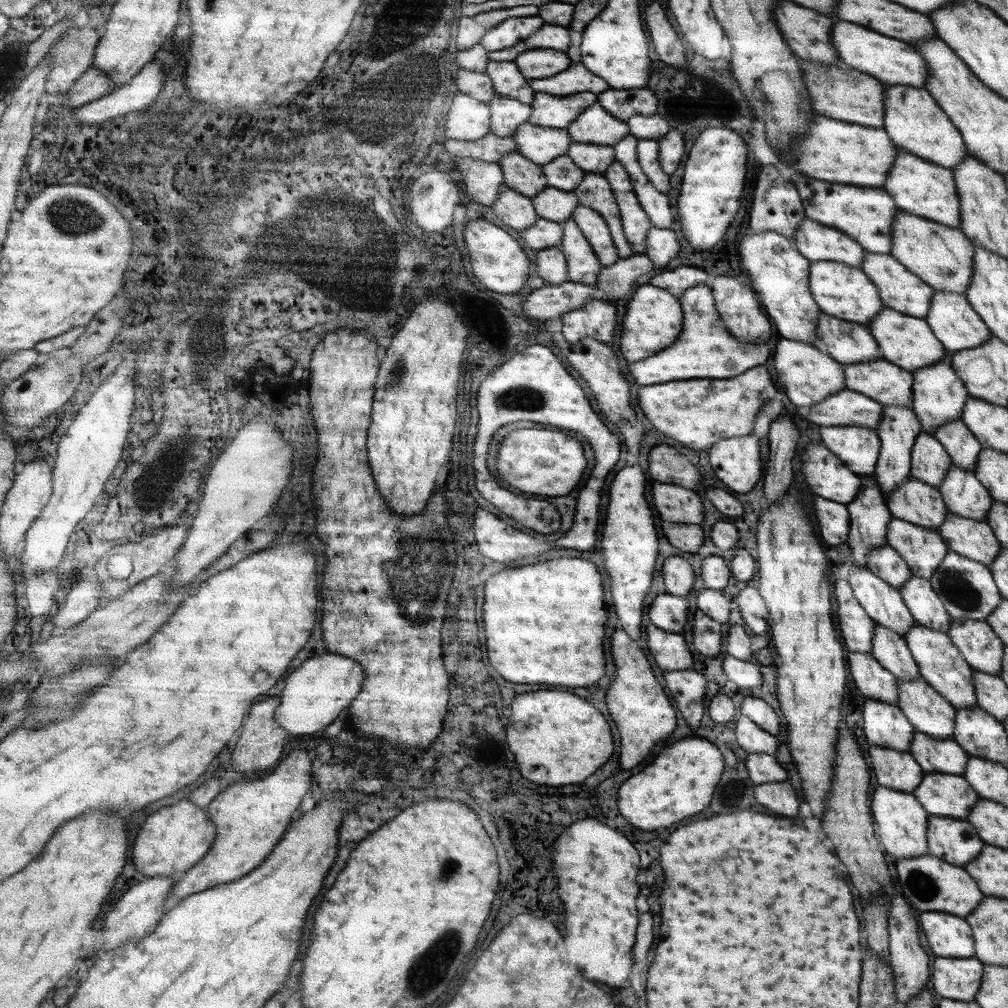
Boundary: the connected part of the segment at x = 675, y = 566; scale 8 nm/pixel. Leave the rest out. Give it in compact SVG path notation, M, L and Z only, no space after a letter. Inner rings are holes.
M678 555L667 557L662 566L665 593L686 597L693 586L693 570L686 559Z

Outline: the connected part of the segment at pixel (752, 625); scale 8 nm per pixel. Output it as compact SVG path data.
M746 586L740 591L732 592L732 594L747 628L753 634L762 635L768 632L768 612L760 593L756 589Z

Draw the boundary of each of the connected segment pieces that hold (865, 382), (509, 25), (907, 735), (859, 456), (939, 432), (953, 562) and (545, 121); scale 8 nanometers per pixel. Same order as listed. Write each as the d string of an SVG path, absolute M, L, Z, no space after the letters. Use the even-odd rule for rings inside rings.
M883 358L845 364L844 376L849 378L846 389L851 392L861 393L885 407L912 407L912 373Z
M539 16L503 20L499 26L495 26L493 30L489 30L485 34L485 38L481 38L481 42L479 43L481 43L483 48L487 48L486 52L511 48L513 44L529 38L541 26L543 26L543 20L539 20Z
M866 698L862 707L863 732L871 746L908 752L914 728L897 705Z
M821 427L821 444L836 455L859 477L875 475L880 452L880 437L875 429L865 427Z
M961 419L933 429L932 437L944 445L953 467L973 472L982 446L963 425Z
M952 550L948 551L938 570L928 581L945 604L951 618L985 621L1003 599L996 587L991 568L969 560L968 557L959 556Z
M535 92L530 112L529 124L545 128L566 129L587 106L595 104L595 94L577 92L573 96L549 96Z

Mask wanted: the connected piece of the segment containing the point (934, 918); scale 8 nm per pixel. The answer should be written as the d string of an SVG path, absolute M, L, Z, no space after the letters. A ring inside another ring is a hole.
M921 912L927 944L939 958L973 958L973 938L965 920L941 912Z

